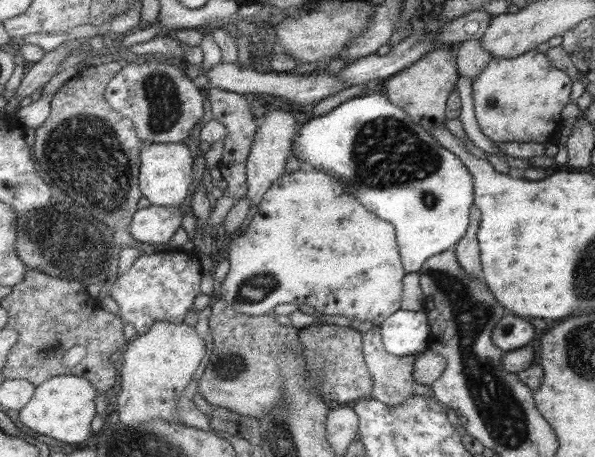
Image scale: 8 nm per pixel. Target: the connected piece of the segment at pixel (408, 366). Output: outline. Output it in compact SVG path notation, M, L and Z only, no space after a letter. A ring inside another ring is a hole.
M373 327L362 334L363 350L365 350L366 364L370 368L371 376L374 377L374 392L370 399L382 401L385 405L399 405L409 400L411 396L425 395L434 398L434 390L431 385L424 385L417 381L414 376L416 355L395 356L387 352L382 341L382 329Z

